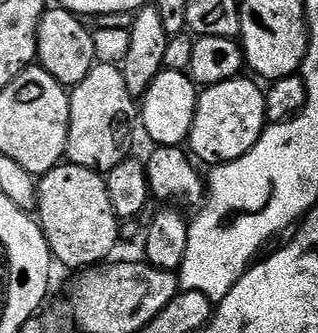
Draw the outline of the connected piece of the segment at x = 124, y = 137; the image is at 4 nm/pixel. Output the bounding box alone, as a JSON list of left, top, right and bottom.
[66,63,137,174]

